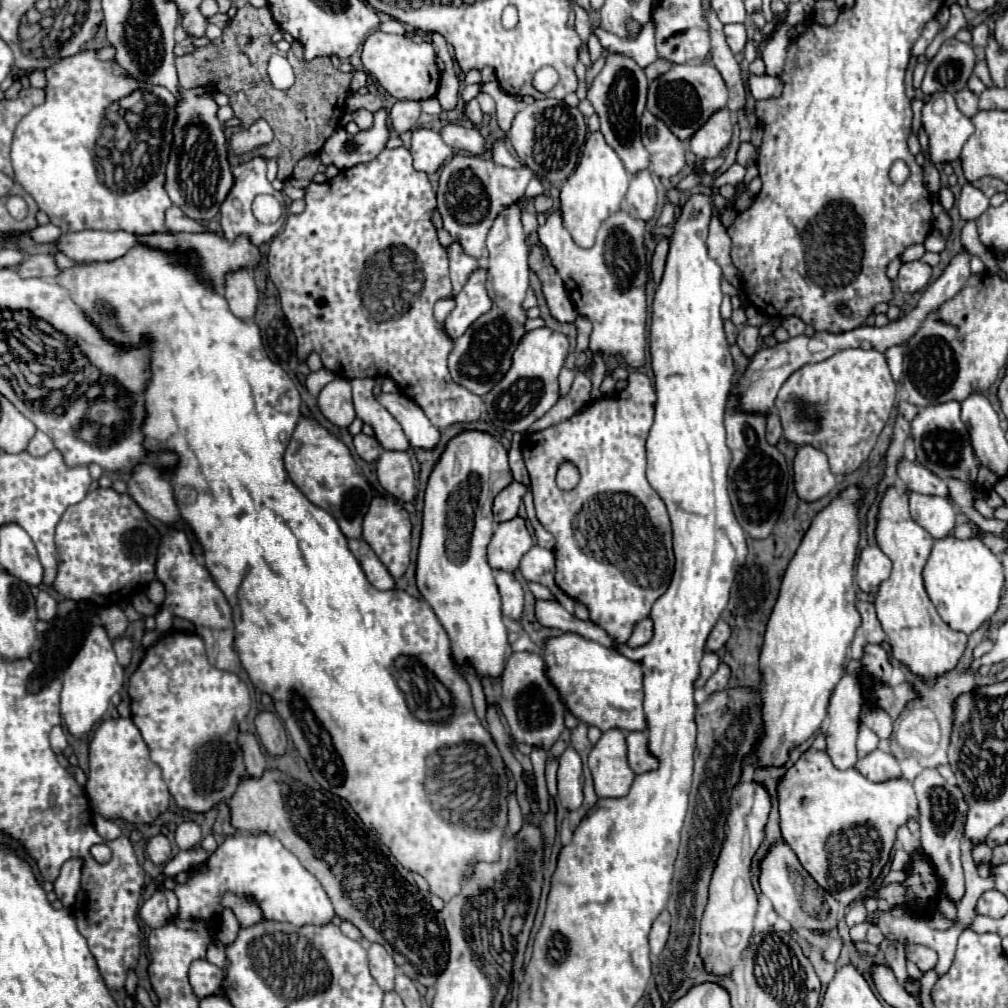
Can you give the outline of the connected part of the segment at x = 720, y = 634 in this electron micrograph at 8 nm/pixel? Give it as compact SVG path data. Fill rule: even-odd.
M719 620L719 622L715 624L715 628L713 628L713 632L711 632L709 638L707 638L707 650L717 652L721 646L727 644L729 636L731 636L731 628L729 628L729 624L727 624L725 620Z

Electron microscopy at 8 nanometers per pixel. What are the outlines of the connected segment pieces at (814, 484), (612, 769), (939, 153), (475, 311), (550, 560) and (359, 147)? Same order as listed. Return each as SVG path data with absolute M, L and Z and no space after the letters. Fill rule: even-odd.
M799 446L793 458L795 492L805 502L815 502L829 494L835 486L835 476L829 470L827 458L815 446Z
M613 728L603 732L589 754L589 770L599 798L627 796L635 774L627 766L627 744L621 730Z
M945 92L945 112L937 114L933 98L925 102L921 124L929 136L929 156L933 162L953 162L959 158L963 144L973 134L973 124L957 110L953 94Z
M477 268L475 272L471 272L463 290L455 296L455 308L445 320L445 328L451 338L459 338L479 316L491 310L493 302L487 294L485 280L487 280L487 270Z
M533 546L521 560L521 574L525 576L525 580L531 580L531 582L539 582L543 586L547 586L555 600L565 608L569 610L569 614L575 614L575 602L555 584L555 556L551 550L547 548L541 548L541 546Z
M381 108L379 112L375 112L375 124L369 130L351 136L343 128L337 128L319 152L321 164L325 168L333 164L339 170L347 170L361 162L369 162L385 148L387 138L387 112L385 108Z

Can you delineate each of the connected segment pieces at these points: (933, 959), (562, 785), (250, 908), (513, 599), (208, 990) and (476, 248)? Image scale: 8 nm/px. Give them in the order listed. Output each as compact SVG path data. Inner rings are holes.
M915 944L915 946L907 946L905 948L909 960L913 960L921 972L927 972L931 968L937 966L937 952L927 948L927 946L921 946L921 944Z
M567 748L559 756L559 802L567 810L577 810L583 802L583 768L581 758L573 748Z
M227 894L221 902L225 908L231 908L239 920L239 926L241 928L249 928L249 926L255 926L263 920L261 916L261 910L257 908L255 902L251 900L243 900L243 898L237 898L237 896L231 896Z
M497 570L495 572L495 582L501 594L501 610L503 610L503 618L507 620L519 620L521 612L523 612L523 588L521 584L515 580L513 574Z
M195 960L189 970L189 982L197 998L223 996L225 972L207 960Z
M457 154L449 164L443 166L437 190L437 208L443 216L443 228L457 240L463 250L473 258L487 256L485 236L497 218L497 214L523 196L527 182L536 177L549 190L552 183L530 168L503 168L493 164L489 158L475 154Z

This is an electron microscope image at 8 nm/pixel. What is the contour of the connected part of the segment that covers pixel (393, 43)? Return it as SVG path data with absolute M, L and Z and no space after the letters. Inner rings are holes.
M373 32L363 46L363 66L377 78L377 82L397 100L427 100L433 98L441 84L441 70L435 62L437 52L431 42L409 42L405 36Z

